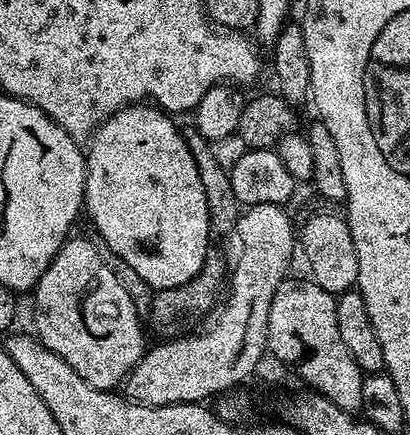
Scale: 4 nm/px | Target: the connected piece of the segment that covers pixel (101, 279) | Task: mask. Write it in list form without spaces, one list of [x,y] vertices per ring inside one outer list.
[[[77,237],[62,244],[34,286],[33,330],[38,340],[52,353],[64,357],[88,385],[114,391],[141,361],[148,342],[133,297],[126,292],[117,273],[102,260],[103,252],[99,251],[88,240]]]

